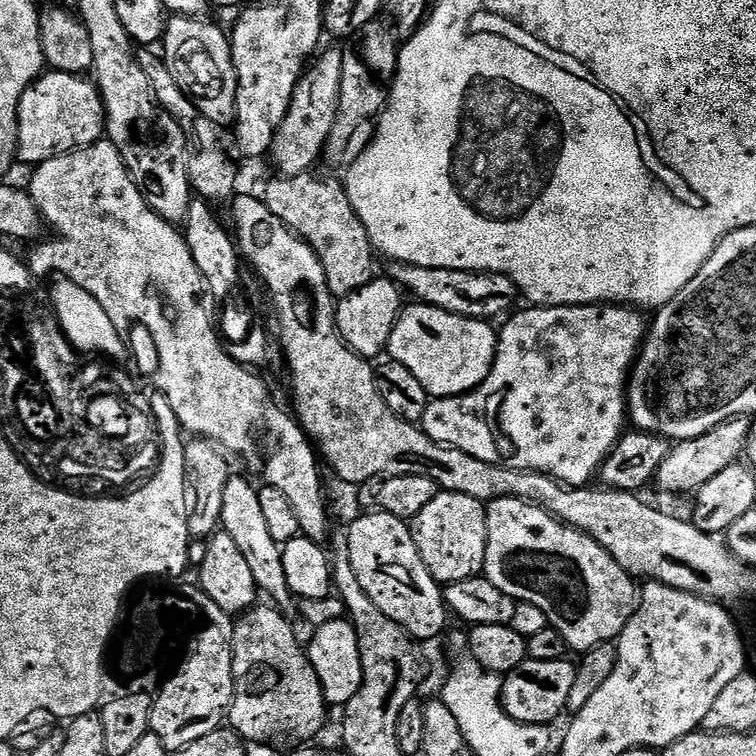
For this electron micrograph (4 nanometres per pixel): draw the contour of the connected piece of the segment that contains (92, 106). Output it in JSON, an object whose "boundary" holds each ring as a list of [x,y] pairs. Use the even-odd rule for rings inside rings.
{"boundary":[[[48,70],[20,99],[20,131],[16,145],[19,163],[35,166],[67,152],[101,143],[106,132],[106,111],[100,89],[91,79],[74,72]]]}

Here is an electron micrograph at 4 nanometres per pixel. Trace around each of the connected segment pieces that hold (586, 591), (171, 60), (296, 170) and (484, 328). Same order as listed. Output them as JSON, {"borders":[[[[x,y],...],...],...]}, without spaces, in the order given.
{"borders":[[[[513,496],[491,501],[486,511],[488,541],[483,575],[494,582],[494,586],[498,586],[518,602],[538,606],[549,625],[556,628],[558,634],[562,634],[573,653],[589,652],[592,648],[615,641],[619,637],[620,631],[638,607],[637,581],[628,575],[628,571],[593,536],[555,520],[541,505]]],[[[172,16],[167,21],[162,41],[162,57],[168,64],[170,73],[177,80],[178,86],[195,101],[196,108],[212,123],[219,126],[231,125],[236,118],[236,91],[238,78],[236,66],[232,61],[232,46],[229,37],[216,24],[207,24],[207,19],[194,16]]],[[[328,52],[322,56],[300,77],[296,93],[292,95],[290,110],[272,143],[270,160],[276,163],[275,171],[285,176],[297,176],[309,171],[313,167],[311,164],[321,159],[330,138],[330,130],[334,130],[345,57],[336,52]]],[[[412,302],[396,319],[387,355],[406,366],[406,370],[422,382],[429,397],[462,396],[474,391],[494,366],[498,332],[492,327],[487,320],[450,314],[450,310],[440,310],[438,306]]]]}

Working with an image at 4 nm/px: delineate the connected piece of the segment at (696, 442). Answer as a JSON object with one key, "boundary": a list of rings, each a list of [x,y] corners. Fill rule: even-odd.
{"boundary":[[[735,416],[733,420],[720,424],[698,438],[679,441],[669,451],[666,462],[662,462],[658,484],[668,492],[695,493],[703,484],[710,482],[714,474],[722,474],[726,466],[737,463],[745,455],[748,435],[753,427],[753,421],[749,417]]]}

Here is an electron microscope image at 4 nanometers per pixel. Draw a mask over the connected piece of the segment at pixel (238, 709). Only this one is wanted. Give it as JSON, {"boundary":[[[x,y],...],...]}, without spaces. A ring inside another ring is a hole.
{"boundary":[[[253,606],[243,613],[235,621],[232,630],[232,707],[228,710],[226,717],[227,723],[233,732],[237,732],[240,739],[245,742],[253,740],[256,744],[268,744],[271,740],[306,740],[308,742],[311,736],[316,736],[324,728],[324,719],[328,716],[330,705],[324,699],[324,695],[320,692],[320,683],[318,682],[318,674],[314,670],[314,666],[310,662],[305,645],[300,644],[300,640],[296,637],[296,632],[292,629],[292,624],[279,612],[276,608],[260,608],[261,606]]]}

